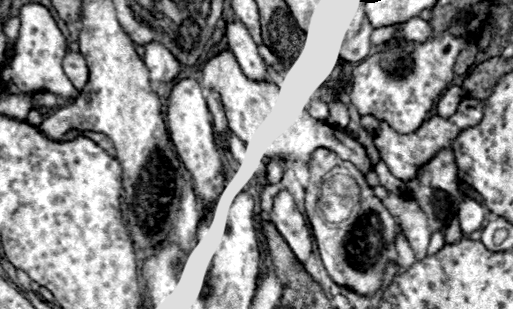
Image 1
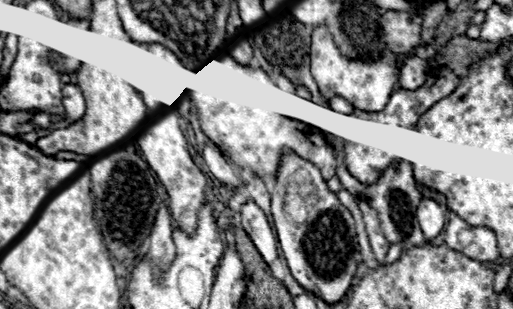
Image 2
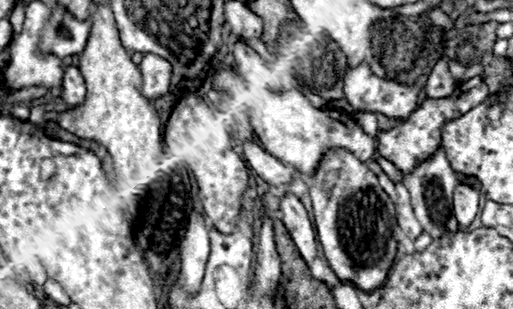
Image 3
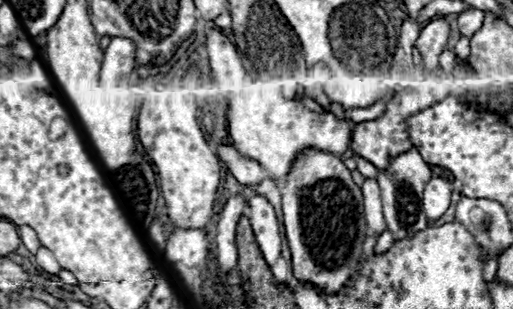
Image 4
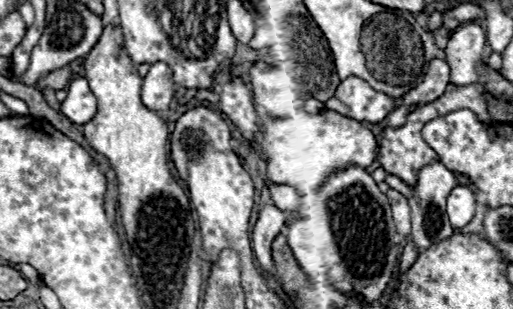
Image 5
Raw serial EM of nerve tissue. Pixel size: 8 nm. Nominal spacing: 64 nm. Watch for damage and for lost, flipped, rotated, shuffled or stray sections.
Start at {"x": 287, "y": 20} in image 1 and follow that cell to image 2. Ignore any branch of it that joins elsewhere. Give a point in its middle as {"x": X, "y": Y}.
{"x": 285, "y": 44}

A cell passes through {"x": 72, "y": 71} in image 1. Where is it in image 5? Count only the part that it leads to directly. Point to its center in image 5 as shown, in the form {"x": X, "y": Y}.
{"x": 80, "y": 108}

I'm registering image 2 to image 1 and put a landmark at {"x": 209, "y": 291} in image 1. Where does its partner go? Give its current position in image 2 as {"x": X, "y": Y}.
{"x": 168, "y": 275}

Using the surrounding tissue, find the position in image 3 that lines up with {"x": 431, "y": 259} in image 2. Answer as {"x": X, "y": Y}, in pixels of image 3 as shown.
{"x": 463, "y": 240}

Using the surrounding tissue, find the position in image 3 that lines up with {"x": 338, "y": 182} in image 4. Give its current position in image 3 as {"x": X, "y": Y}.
{"x": 370, "y": 191}

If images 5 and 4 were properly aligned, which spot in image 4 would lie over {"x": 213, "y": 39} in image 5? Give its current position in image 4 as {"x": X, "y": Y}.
{"x": 174, "y": 17}

